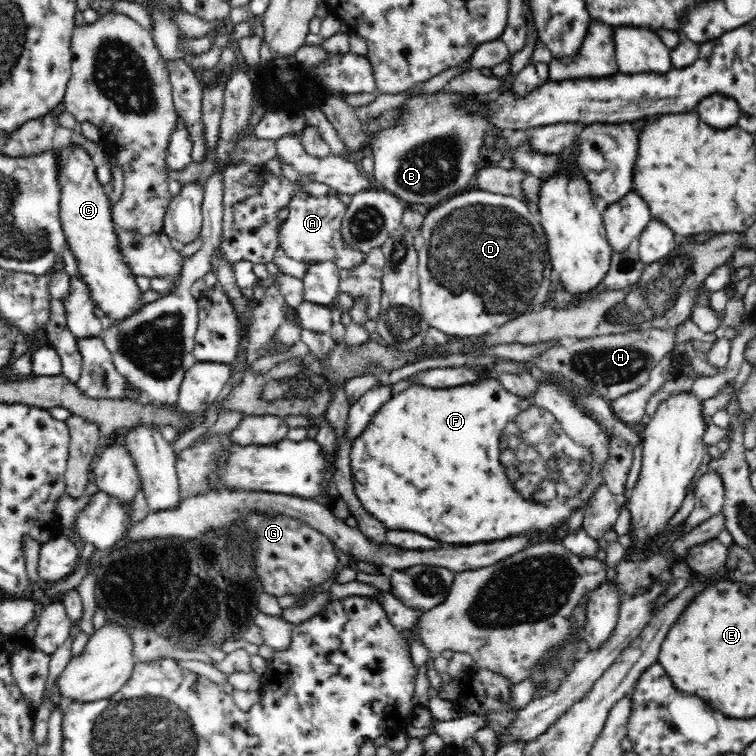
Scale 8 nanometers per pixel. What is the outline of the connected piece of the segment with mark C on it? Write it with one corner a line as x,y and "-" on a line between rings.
79,143
58,148
56,155
56,174
59,184
59,221
65,236
65,246
77,262
79,279
86,285
92,303
114,325
140,313
145,307
142,290
138,287
136,274
132,273
130,263
120,249
117,226
112,218
110,199
104,188
96,164
88,150

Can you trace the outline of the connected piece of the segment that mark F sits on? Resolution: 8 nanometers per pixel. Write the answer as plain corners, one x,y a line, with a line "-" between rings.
480,378
476,382
452,387
410,385
405,390
390,397
376,411
372,422
352,444
349,464
355,493
368,513
376,516
387,530
412,530
412,532
420,532
424,536
430,536
430,538
440,540
440,542
450,542
450,544
476,544
476,540
478,542
504,540
508,536
518,536
518,534
548,536
548,534
556,532
562,524
567,523
568,518
576,510
585,509
590,504
590,498
604,482
608,460
610,460
610,433
592,415
588,415
586,409
578,403
576,398
580,395
580,391
575,388
568,389
566,385
566,382
560,384
556,380
544,378
538,382
533,393
524,396
518,396
512,391
506,390
496,378

